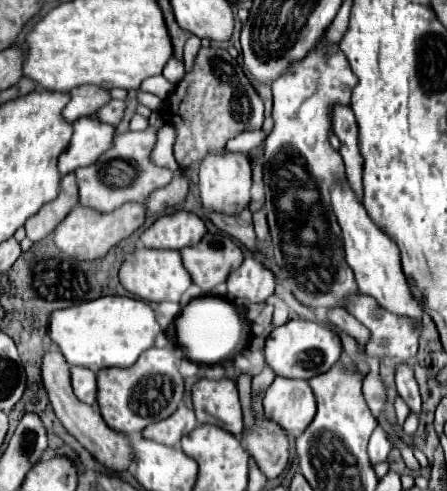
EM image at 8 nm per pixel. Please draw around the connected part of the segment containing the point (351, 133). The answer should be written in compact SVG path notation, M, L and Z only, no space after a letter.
M335 107L333 111L333 133L339 137L341 141L341 157L345 161L345 169L347 169L347 181L349 187L355 191L357 199L361 201L363 195L363 157L359 153L359 129L357 129L357 121L355 115L349 107Z

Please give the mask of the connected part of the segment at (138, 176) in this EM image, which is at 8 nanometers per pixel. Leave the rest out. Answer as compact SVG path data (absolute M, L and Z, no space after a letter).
M155 111L151 115L149 127L145 131L141 131L141 133L129 131L129 133L117 135L115 143L113 143L113 149L103 153L97 159L97 163L77 169L75 175L77 175L77 183L79 183L81 205L87 205L87 207L97 209L97 211L115 211L123 203L129 203L129 201L145 203L147 197L155 189L165 187L173 179L175 173L171 173L171 169L159 167L151 161L151 151L153 151L155 141L157 141L155 137L157 137L159 127L163 127L163 125L165 125L163 115L159 111Z

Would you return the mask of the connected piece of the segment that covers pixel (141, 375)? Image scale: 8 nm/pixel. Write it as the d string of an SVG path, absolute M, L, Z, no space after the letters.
M151 347L127 369L101 369L97 373L97 405L105 423L115 431L137 435L147 425L171 417L183 399L183 377L177 367L181 359L179 349Z

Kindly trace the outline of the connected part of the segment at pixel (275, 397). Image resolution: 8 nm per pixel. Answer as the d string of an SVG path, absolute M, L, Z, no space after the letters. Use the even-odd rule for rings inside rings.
M275 377L263 397L265 413L285 433L303 433L315 417L315 397L307 381Z

